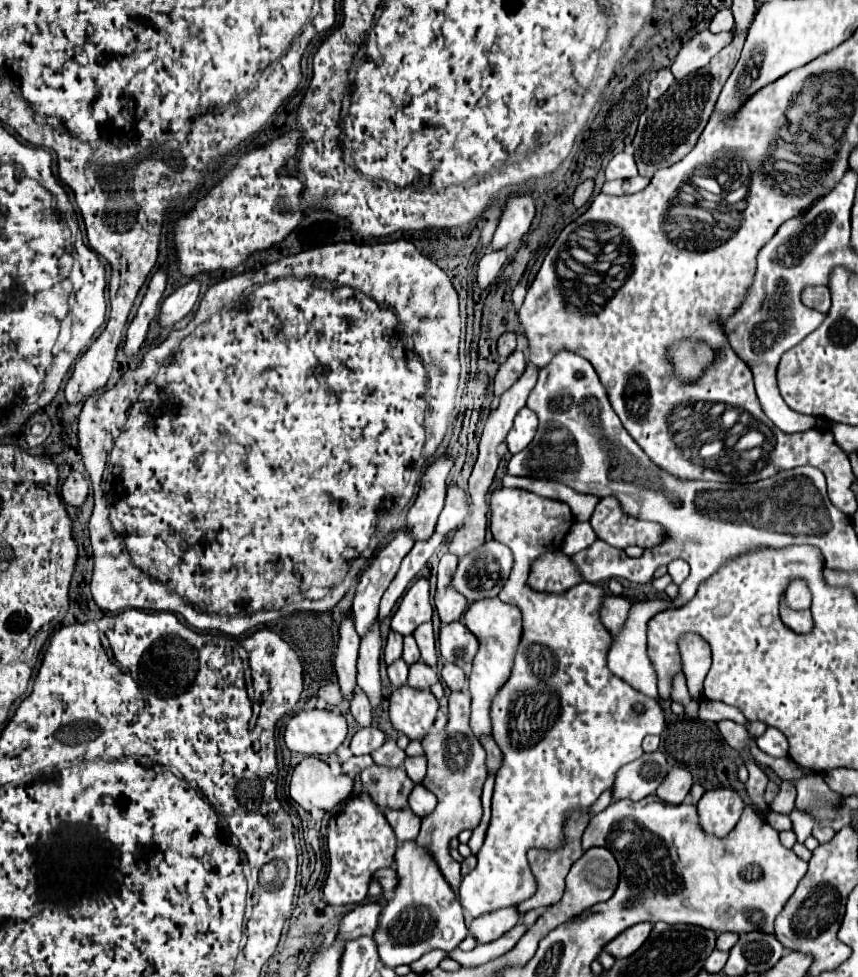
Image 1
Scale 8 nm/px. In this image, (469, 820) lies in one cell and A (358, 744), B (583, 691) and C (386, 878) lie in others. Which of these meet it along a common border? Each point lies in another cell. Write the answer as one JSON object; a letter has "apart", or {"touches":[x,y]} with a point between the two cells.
{"A":"apart","B":{"touches":[469,715]},"C":"apart"}

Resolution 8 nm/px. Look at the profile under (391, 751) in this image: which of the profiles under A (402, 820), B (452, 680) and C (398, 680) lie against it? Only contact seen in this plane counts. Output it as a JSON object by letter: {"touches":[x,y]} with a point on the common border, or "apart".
{"A":"apart","B":"apart","C":"apart"}

